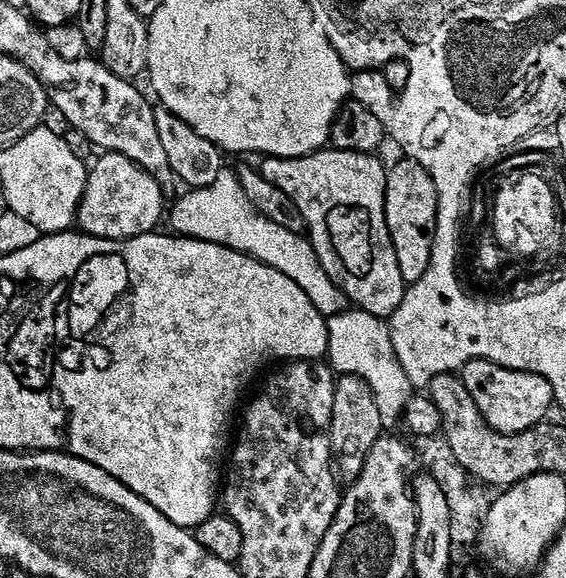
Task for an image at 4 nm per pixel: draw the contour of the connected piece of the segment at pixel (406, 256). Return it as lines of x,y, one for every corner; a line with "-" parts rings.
402,159
395,166
390,166
387,174
387,226
393,239
393,247
397,255
397,267
401,267
401,275
408,286
416,285
429,271
435,246
437,231
437,215
439,214
439,196
437,187
425,171
423,165
410,159

